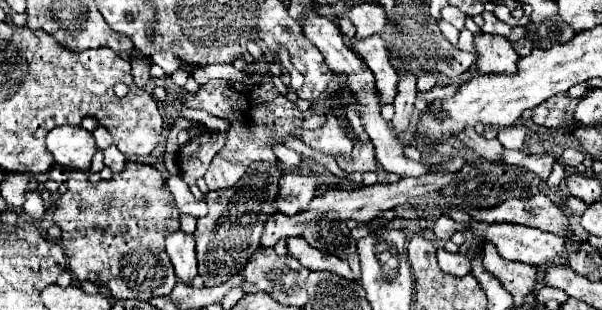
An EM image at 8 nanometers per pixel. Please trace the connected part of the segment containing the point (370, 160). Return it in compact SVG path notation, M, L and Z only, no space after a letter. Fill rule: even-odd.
M356 139L354 149L352 149L352 161L347 161L342 156L336 157L336 161L341 169L350 171L350 173L356 173L356 171L378 171L374 145L372 143L360 143L358 139Z

